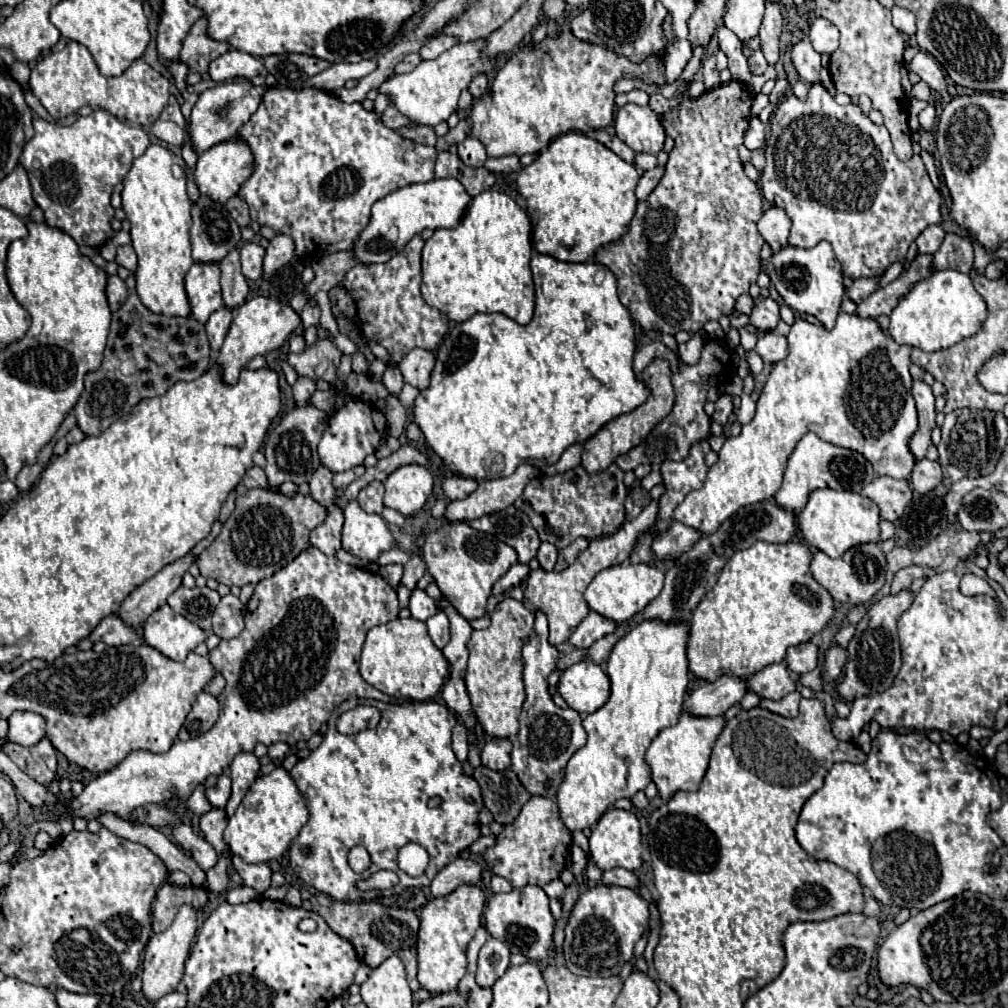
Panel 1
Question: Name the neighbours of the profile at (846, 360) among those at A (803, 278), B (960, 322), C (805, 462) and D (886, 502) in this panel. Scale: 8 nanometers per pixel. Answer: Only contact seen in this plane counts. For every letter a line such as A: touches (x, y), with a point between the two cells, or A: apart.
A: touches (834, 323)
B: touches (896, 341)
C: touches (826, 442)
D: touches (892, 476)

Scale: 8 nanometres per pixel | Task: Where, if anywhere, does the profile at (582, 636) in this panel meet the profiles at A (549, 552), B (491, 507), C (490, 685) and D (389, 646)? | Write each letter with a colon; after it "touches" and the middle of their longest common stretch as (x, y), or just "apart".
A: apart
B: apart
C: apart
D: apart

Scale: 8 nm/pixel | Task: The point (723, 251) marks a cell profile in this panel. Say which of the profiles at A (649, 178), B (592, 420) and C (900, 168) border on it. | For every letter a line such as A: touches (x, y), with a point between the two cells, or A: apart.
A: touches (655, 186)
B: touches (617, 290)
C: touches (760, 190)

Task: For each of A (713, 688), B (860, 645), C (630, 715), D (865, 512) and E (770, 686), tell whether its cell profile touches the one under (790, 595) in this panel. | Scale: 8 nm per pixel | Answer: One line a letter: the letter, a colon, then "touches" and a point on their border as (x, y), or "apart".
A: touches (725, 675)
B: apart
C: touches (686, 647)
D: touches (806, 543)
E: touches (764, 667)

